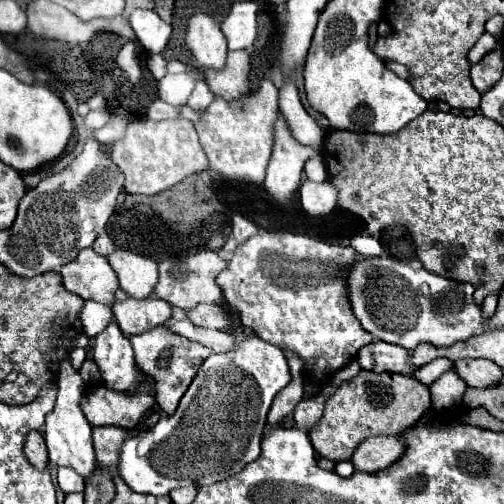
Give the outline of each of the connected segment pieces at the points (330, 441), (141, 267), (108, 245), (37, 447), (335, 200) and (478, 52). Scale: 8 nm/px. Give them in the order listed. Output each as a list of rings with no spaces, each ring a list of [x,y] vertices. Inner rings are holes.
[[[361,370],[353,380],[343,382],[335,390],[335,394],[325,400],[323,418],[317,422],[317,426],[311,428],[309,438],[321,458],[343,462],[351,460],[355,448],[365,438],[403,432],[409,426],[415,426],[429,408],[429,388],[415,378],[391,372],[375,374],[369,370]]]
[[[121,248],[115,250],[107,260],[119,278],[119,286],[131,298],[151,296],[159,278],[155,260],[129,250],[121,250]]]
[[[103,232],[103,234],[97,236],[97,240],[93,242],[93,250],[95,250],[97,254],[101,254],[101,256],[109,256],[109,254],[115,250],[115,244],[113,244],[113,240],[109,238],[109,234]]]
[[[31,430],[31,432],[27,434],[27,438],[25,438],[23,450],[25,450],[27,460],[29,460],[35,468],[43,470],[43,468],[47,466],[47,448],[45,448],[45,440],[43,440],[41,432]]]
[[[305,180],[299,188],[299,200],[303,210],[311,218],[325,218],[339,206],[339,190],[331,182]]]
[[[483,34],[479,40],[477,40],[477,44],[469,50],[469,62],[471,64],[477,64],[483,56],[487,56],[489,52],[493,52],[497,48],[497,40],[491,36],[491,34]]]

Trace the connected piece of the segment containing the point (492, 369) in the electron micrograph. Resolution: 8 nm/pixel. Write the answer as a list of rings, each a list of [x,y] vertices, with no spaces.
[[[463,358],[453,362],[453,368],[469,386],[475,386],[475,388],[489,388],[497,384],[503,376],[503,370],[495,362],[483,360],[483,358],[477,358],[477,360]]]

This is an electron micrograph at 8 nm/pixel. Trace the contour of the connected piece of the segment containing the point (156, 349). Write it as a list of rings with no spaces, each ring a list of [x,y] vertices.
[[[155,326],[143,334],[137,334],[137,336],[127,336],[133,350],[135,350],[135,362],[139,368],[143,368],[143,372],[147,376],[151,376],[153,384],[155,384],[155,398],[157,398],[157,404],[161,406],[161,410],[165,410],[167,414],[175,412],[179,400],[183,398],[183,394],[187,392],[191,380],[195,378],[201,362],[211,356],[213,352],[197,342],[191,342],[171,330],[163,326]]]

